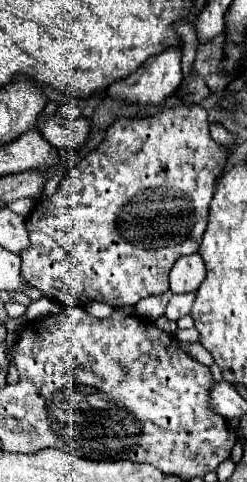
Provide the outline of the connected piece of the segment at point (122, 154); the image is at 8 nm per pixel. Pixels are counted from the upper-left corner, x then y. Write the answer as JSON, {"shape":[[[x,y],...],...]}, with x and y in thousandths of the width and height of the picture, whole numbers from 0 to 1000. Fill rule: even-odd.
{"shape":[[[733,212],[717,220],[668,220],[652,224],[636,237],[587,245],[587,249],[538,249],[538,245],[482,245],[466,249],[433,274],[417,295],[360,320],[336,324],[336,332],[263,365],[263,373],[239,382],[231,402],[190,407],[158,419],[142,419],[134,440],[101,452],[109,465],[109,481],[117,481],[117,498],[126,510],[101,515],[77,531],[85,531],[85,564],[93,564],[93,581],[109,581],[117,593],[150,598],[174,606],[174,614],[255,631],[255,635],[344,635],[352,627],[425,627],[449,639],[482,639],[506,631],[555,631],[563,622],[595,618],[595,614],[652,614],[660,606],[684,602],[684,560],[692,552],[757,527],[781,527],[806,519],[822,481],[838,473],[838,436],[846,436],[846,419],[879,382],[879,365],[903,361],[903,349],[919,340],[919,307],[903,307],[895,299],[879,299],[854,282],[846,282],[846,249],[838,249],[838,228],[814,216],[789,212]]]}

